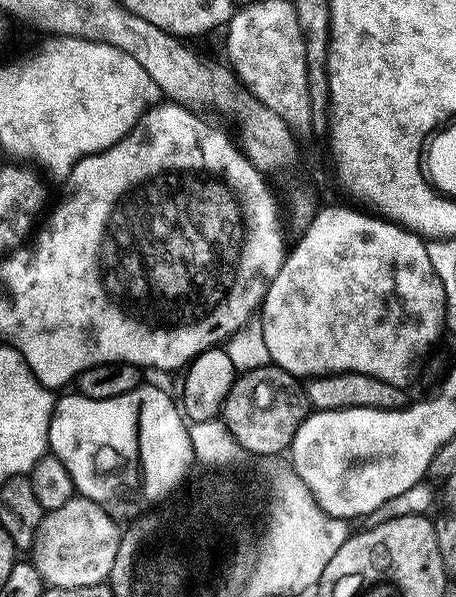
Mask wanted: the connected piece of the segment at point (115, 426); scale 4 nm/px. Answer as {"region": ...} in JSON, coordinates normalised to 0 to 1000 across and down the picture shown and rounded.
{"region":[[[309,647],[272,658],[263,665],[241,665],[230,670],[208,672],[206,667],[184,665],[173,660],[158,663],[140,663],[121,672],[114,687],[114,705],[105,715],[105,749],[112,762],[127,767],[127,774],[136,774],[136,781],[145,781],[145,787],[154,787],[154,801],[162,807],[169,826],[184,831],[191,838],[202,838],[215,848],[224,848],[224,854],[232,854],[257,874],[281,874],[292,868],[322,859],[327,856],[325,844],[333,844],[340,838],[351,838],[357,831],[368,831],[377,822],[397,816],[404,802],[408,784],[425,777],[421,749],[412,734],[412,710],[399,695],[397,685],[390,682],[388,672],[375,670],[364,658],[351,650],[322,650]]]}

